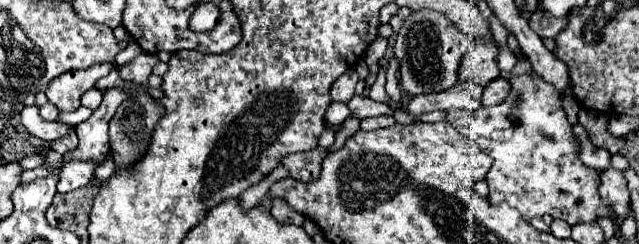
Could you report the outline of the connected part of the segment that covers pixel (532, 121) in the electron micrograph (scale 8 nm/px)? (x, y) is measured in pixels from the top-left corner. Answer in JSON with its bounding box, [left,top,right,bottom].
[447,73,615,225]

